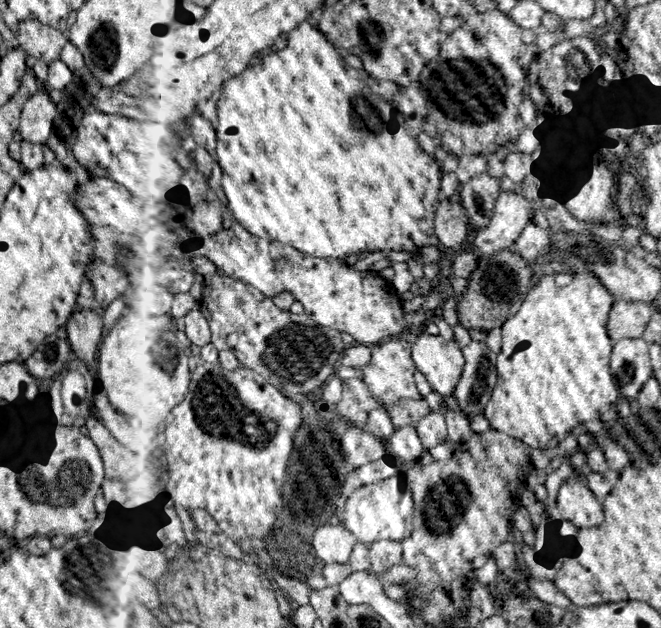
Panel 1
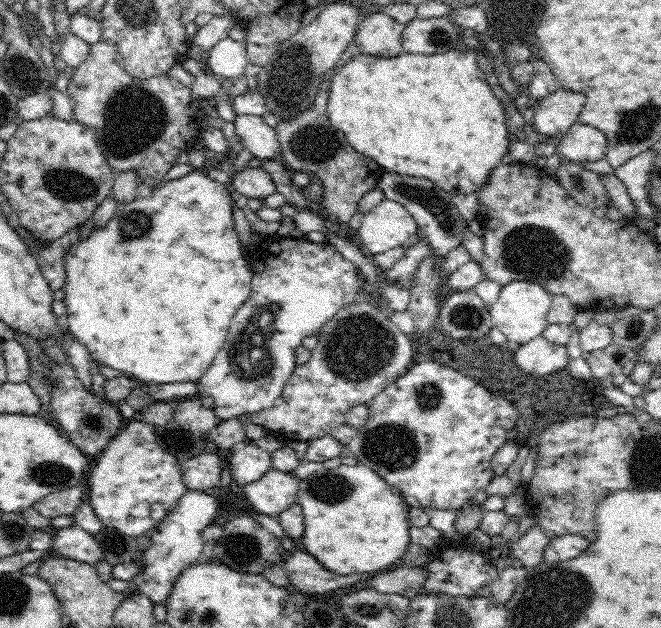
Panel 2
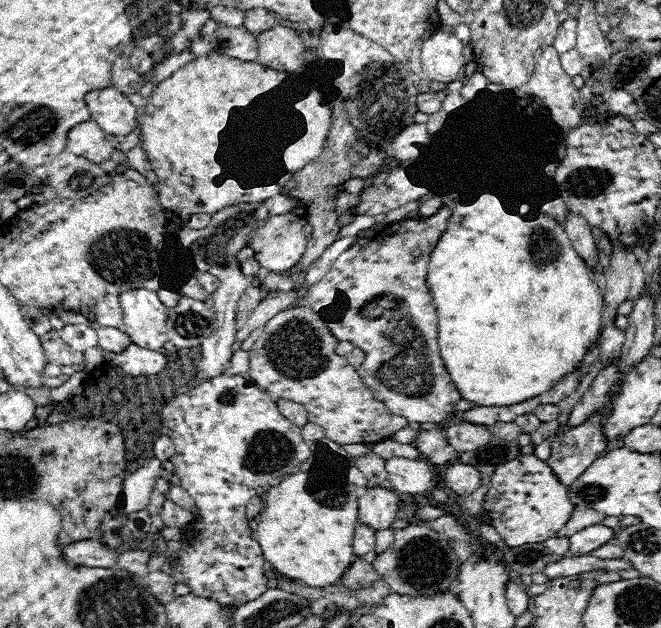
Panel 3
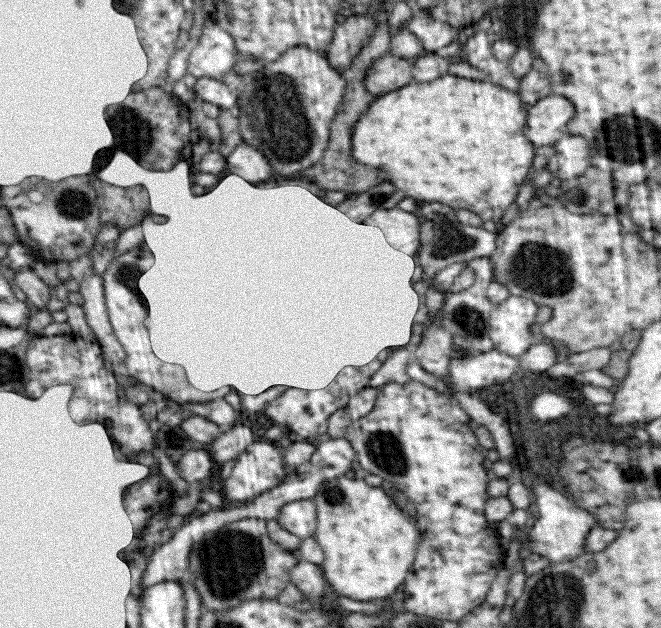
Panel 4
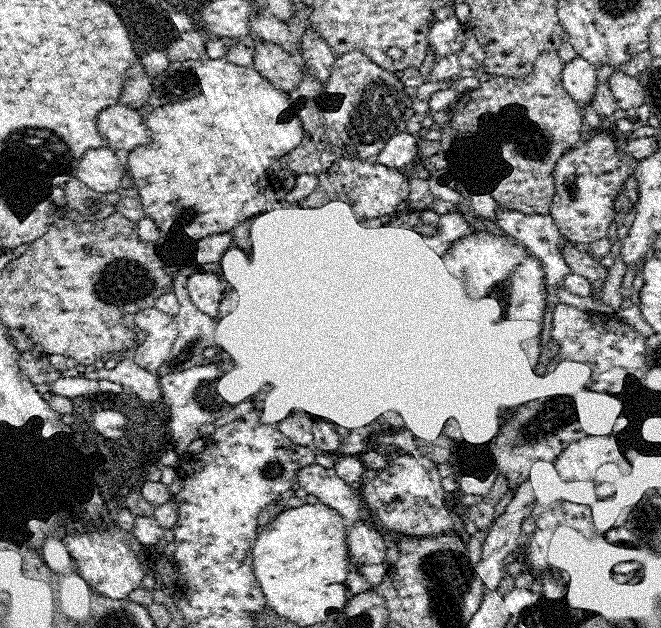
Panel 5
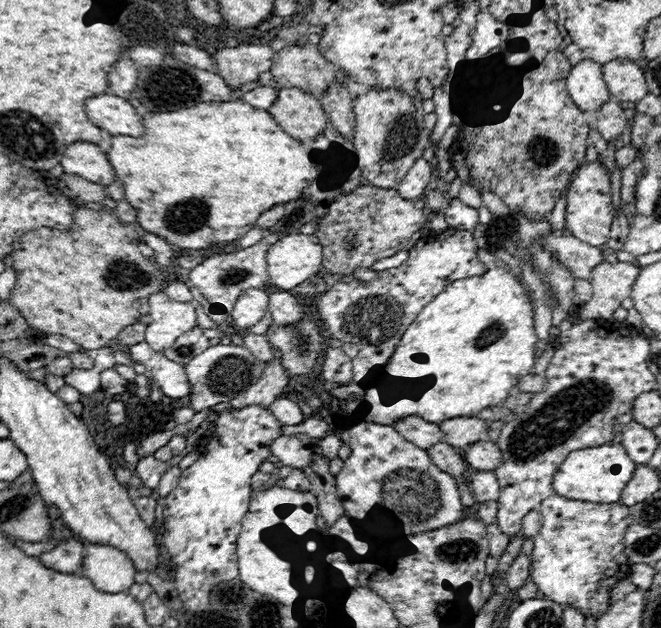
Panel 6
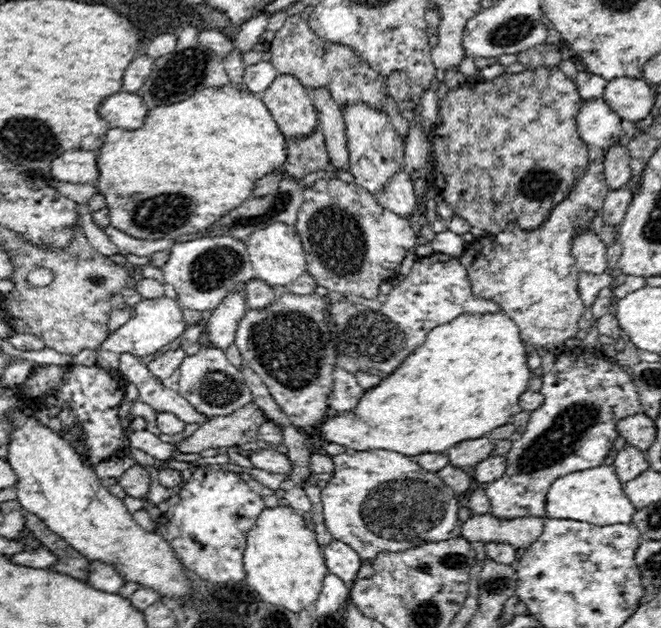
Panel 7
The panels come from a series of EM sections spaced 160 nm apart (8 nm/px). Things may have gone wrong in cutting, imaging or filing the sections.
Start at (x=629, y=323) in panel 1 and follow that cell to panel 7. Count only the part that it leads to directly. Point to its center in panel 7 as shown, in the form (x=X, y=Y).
(x=290, y=104)

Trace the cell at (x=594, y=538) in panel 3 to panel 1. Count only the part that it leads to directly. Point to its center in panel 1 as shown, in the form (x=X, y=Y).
(x=36, y=117)

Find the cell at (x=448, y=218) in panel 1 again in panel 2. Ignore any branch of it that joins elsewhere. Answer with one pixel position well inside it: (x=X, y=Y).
(x=254, y=183)

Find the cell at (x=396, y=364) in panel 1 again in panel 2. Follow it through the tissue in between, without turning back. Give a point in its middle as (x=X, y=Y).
(x=403, y=269)

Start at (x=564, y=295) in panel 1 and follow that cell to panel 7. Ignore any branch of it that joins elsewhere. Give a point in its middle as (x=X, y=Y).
(x=194, y=159)

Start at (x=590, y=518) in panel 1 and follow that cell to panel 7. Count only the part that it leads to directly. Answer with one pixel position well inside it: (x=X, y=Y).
(x=127, y=111)

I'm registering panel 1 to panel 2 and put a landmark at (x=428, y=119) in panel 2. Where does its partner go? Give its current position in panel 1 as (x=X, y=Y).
(x=540, y=377)

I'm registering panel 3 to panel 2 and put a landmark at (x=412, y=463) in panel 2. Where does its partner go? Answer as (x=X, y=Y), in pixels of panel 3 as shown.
(x=247, y=460)

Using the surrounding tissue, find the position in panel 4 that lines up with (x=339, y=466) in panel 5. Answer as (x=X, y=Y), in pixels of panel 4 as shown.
(x=325, y=446)

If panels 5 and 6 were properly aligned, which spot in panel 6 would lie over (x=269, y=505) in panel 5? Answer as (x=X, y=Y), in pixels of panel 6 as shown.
(x=260, y=474)

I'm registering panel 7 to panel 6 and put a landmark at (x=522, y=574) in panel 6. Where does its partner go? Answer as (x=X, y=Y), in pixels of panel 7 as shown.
(x=510, y=586)

